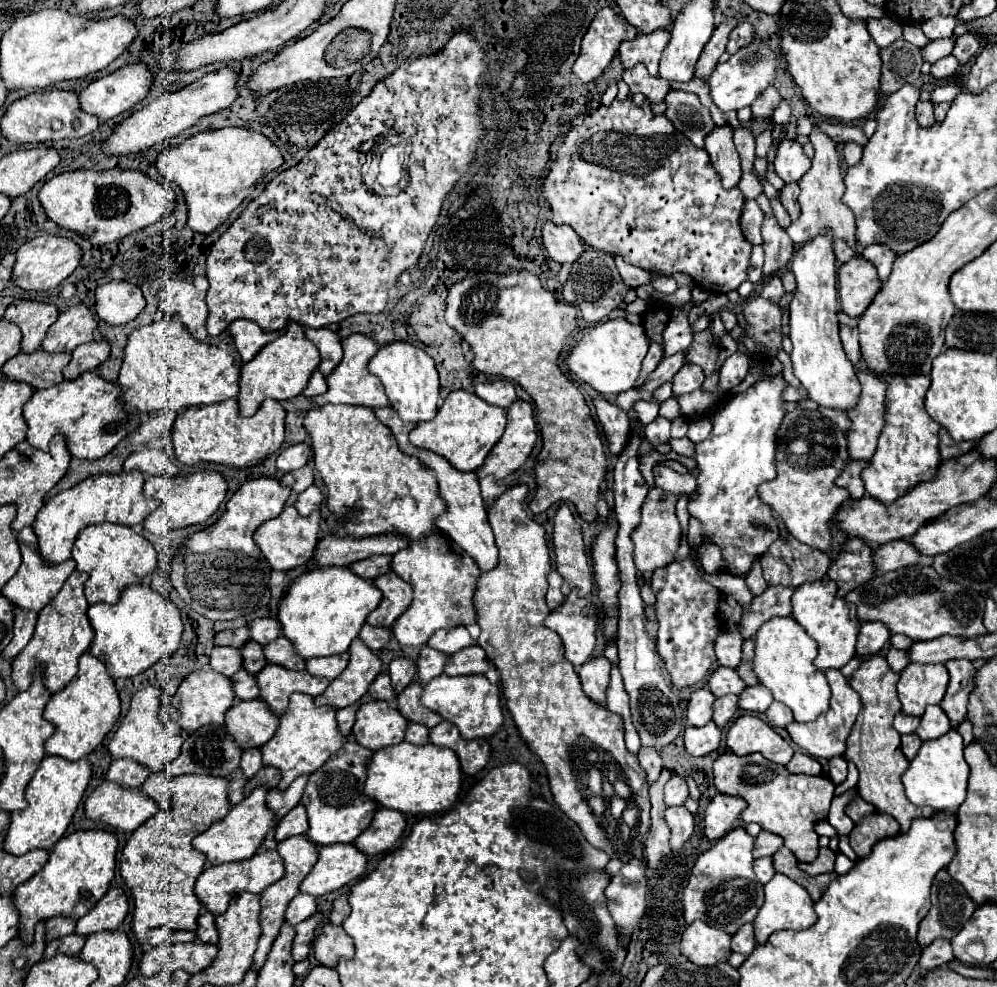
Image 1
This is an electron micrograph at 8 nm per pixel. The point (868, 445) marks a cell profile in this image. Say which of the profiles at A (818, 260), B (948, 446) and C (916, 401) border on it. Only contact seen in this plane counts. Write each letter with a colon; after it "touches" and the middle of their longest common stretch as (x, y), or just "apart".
A: touches (860, 390)
B: apart
C: touches (884, 416)

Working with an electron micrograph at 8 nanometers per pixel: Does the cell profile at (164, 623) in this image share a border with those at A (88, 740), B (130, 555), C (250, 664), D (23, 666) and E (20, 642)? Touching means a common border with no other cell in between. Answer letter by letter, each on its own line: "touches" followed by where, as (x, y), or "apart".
A: touches (102, 663)
B: touches (118, 598)
C: apart
D: touches (90, 627)
E: apart

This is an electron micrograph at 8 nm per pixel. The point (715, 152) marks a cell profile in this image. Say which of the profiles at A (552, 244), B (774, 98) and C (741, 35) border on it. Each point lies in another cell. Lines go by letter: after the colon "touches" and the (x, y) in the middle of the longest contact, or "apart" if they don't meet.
A: apart
B: apart
C: apart

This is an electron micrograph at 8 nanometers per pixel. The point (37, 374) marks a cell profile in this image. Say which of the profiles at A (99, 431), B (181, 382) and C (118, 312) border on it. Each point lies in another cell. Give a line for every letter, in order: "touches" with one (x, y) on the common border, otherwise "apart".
A: touches (49, 387)
B: apart
C: apart

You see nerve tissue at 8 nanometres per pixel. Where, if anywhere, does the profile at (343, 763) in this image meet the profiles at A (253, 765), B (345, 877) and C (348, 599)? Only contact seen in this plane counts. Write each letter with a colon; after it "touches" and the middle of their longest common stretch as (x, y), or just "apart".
A: apart
B: touches (336, 843)
C: apart

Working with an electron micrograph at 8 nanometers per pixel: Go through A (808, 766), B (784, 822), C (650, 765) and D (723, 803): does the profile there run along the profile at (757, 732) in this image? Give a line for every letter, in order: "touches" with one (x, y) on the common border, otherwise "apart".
A: touches (790, 758)
B: touches (758, 753)
C: apart
D: apart

